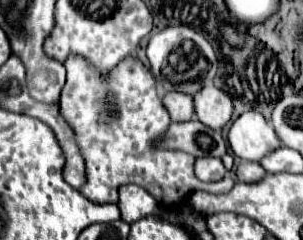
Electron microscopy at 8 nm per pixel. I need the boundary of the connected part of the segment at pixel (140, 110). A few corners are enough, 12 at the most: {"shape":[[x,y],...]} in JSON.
{"shape":[[68,56],[60,112],[94,204],[138,184],[160,208],[196,192],[194,156],[156,150],[170,126],[152,72]]}

